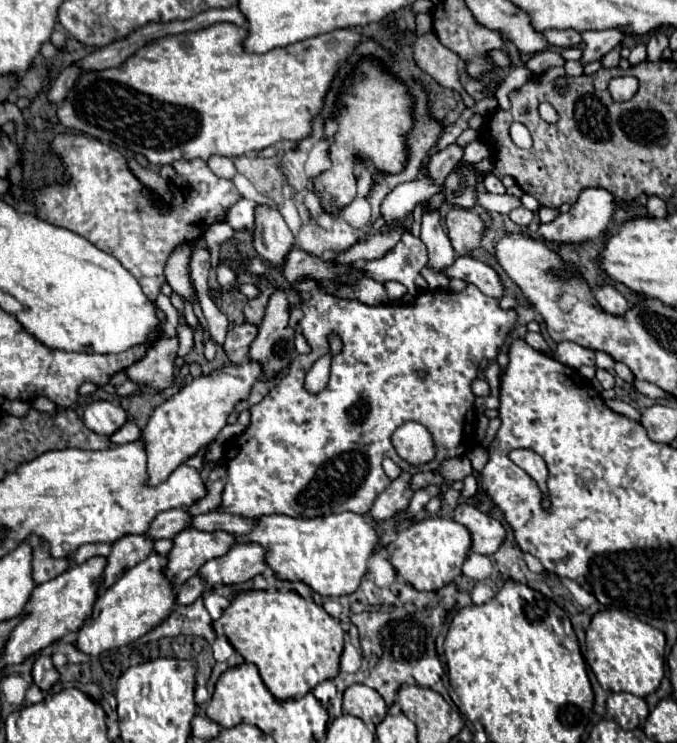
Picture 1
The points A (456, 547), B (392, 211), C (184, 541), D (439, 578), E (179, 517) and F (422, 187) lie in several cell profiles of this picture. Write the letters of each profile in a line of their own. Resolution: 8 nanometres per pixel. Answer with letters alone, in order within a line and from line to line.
A D
B F
C
E

